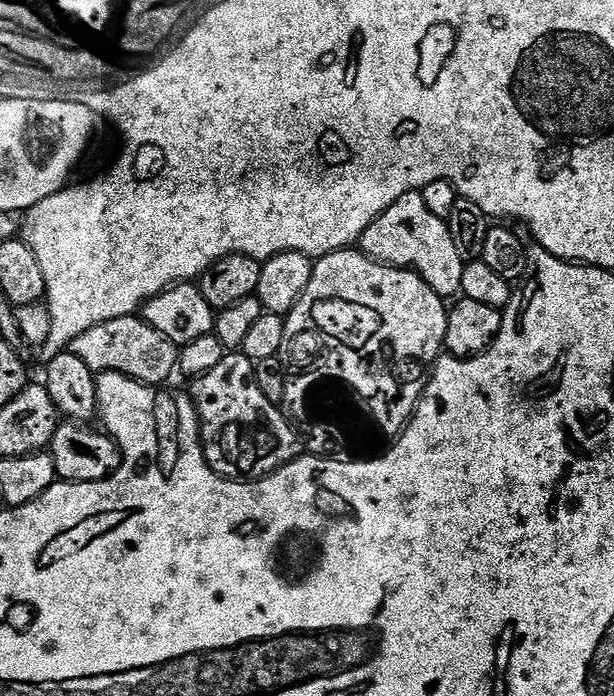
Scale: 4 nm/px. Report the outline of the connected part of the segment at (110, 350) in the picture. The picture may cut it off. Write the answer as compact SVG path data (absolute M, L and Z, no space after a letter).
M136 314L90 326L86 334L78 334L78 338L72 340L70 351L82 358L93 374L117 372L149 386L167 385L164 383L171 378L172 371L177 371L180 362L178 345L170 342L170 338L158 334L154 326Z

